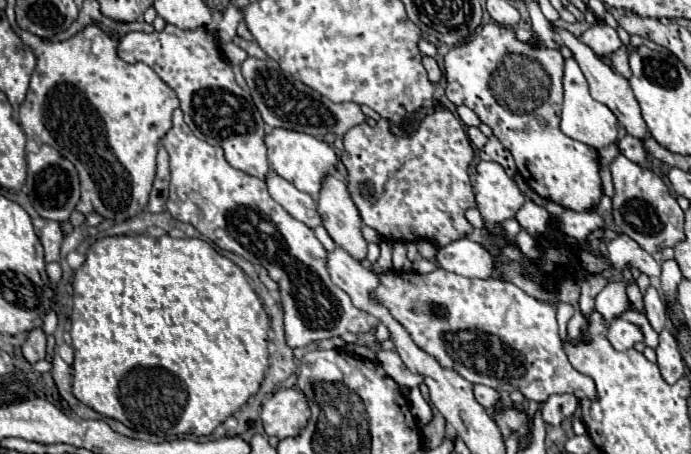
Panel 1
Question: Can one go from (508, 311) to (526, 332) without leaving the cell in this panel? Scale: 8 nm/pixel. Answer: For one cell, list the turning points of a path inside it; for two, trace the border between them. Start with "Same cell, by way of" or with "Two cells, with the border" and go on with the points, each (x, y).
Same cell, by way of (514, 325)

